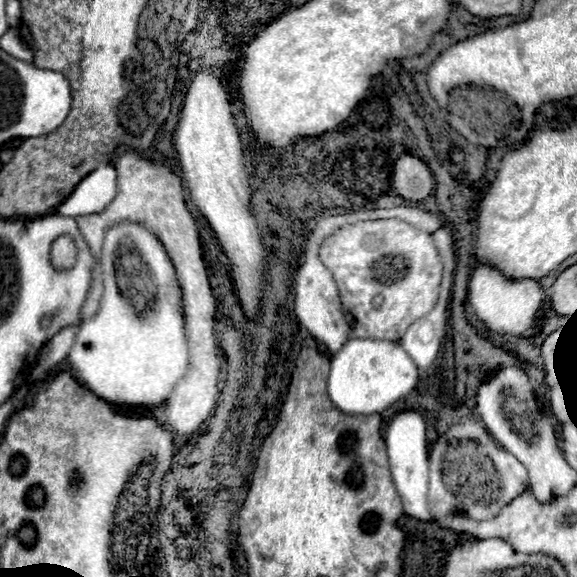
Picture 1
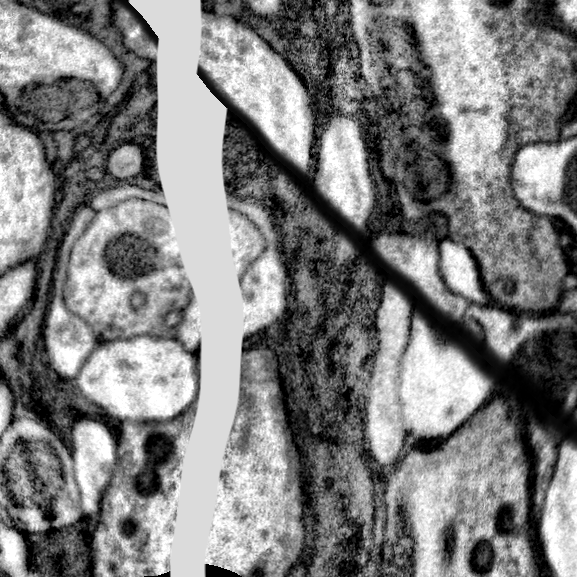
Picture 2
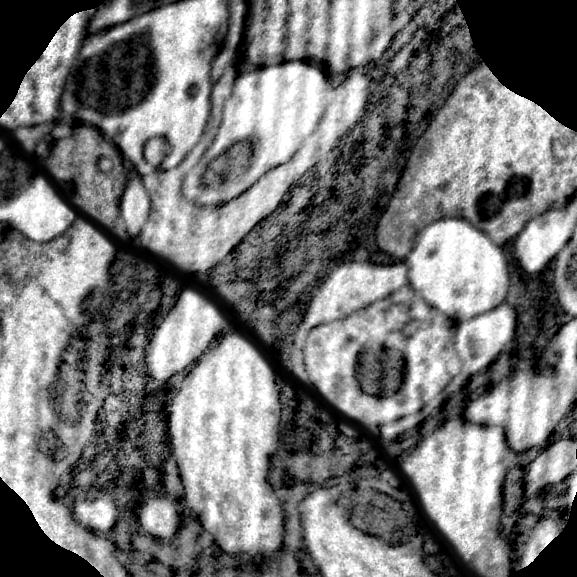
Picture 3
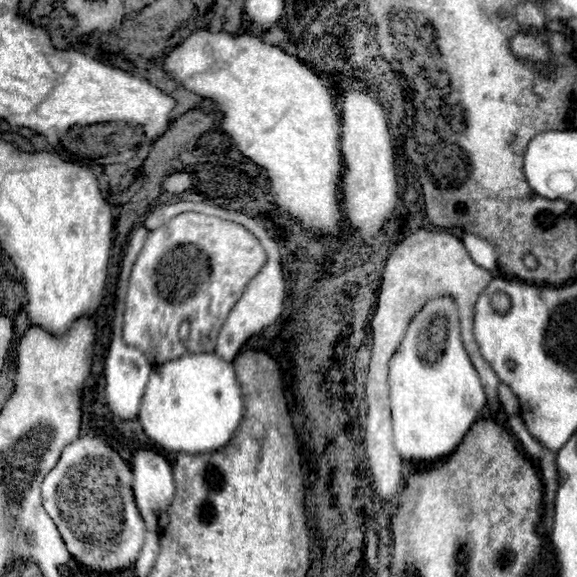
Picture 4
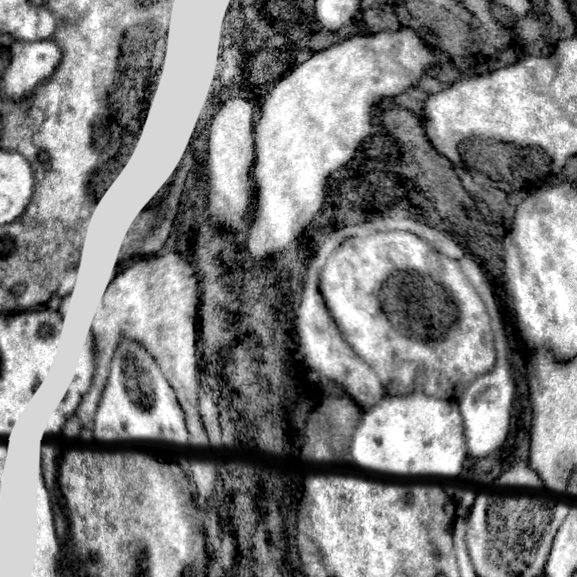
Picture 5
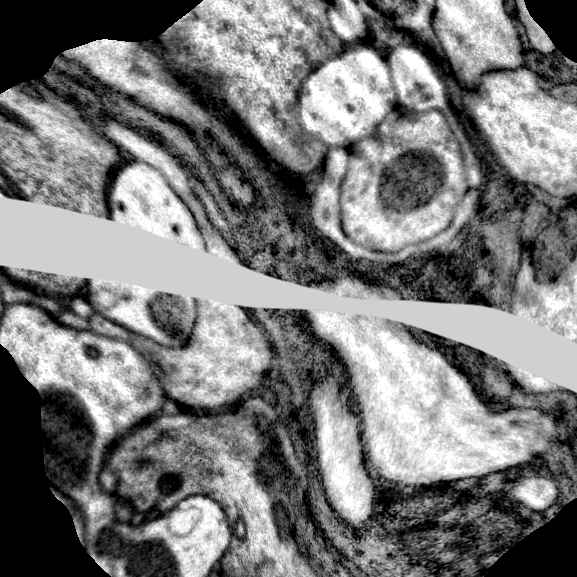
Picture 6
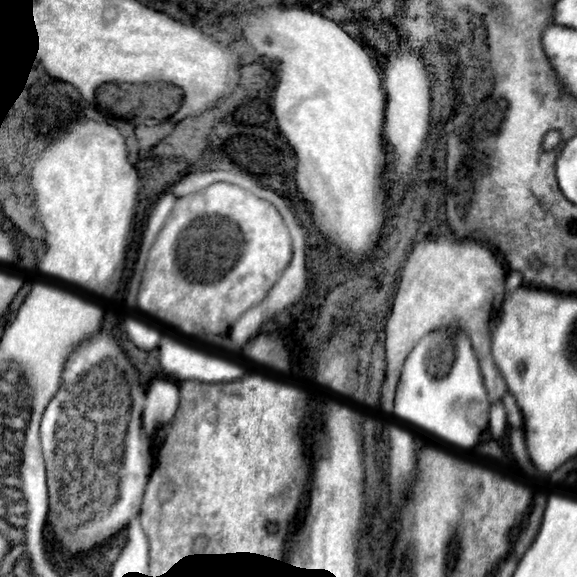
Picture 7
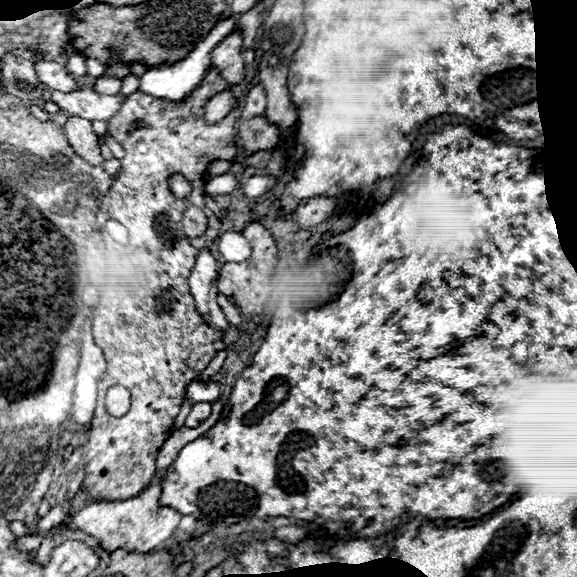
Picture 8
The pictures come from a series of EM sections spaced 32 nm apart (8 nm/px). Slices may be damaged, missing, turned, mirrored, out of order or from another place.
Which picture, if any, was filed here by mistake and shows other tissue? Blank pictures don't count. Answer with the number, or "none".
8

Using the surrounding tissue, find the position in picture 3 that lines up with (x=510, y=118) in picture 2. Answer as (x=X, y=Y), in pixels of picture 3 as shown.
(x=31, y=273)

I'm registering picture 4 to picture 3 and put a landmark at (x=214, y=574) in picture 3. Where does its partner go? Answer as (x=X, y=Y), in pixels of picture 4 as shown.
(x=191, y=3)

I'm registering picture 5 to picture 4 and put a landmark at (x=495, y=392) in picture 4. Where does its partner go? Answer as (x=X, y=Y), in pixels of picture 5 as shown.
(x=83, y=426)

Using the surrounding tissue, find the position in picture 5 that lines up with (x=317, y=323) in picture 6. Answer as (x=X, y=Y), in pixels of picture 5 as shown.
(x=248, y=251)

